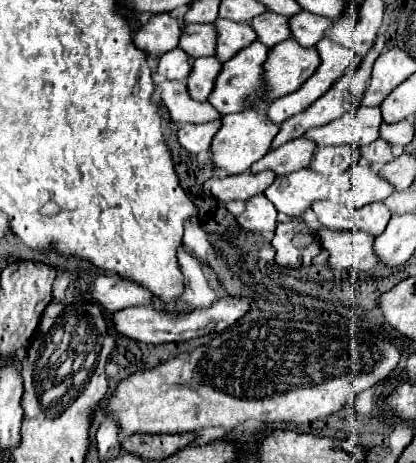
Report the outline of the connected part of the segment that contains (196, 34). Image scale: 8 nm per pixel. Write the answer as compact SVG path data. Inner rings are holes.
M185 24L179 48L189 56L213 56L217 42L217 30L213 24Z

